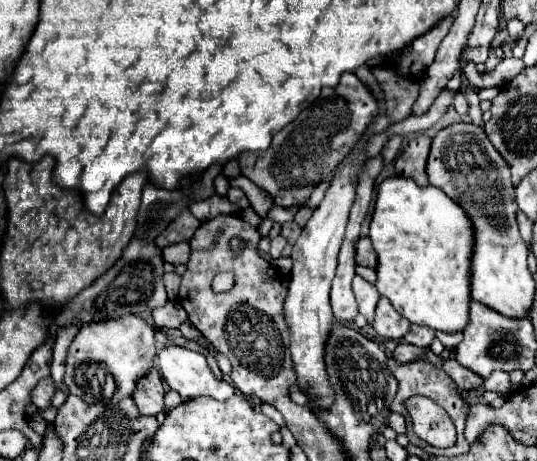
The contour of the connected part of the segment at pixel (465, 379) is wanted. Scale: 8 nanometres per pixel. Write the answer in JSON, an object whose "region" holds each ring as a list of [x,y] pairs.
{"region":[[[454,358],[452,360],[446,360],[444,362],[444,366],[442,366],[442,370],[462,388],[462,390],[472,390],[472,388],[478,388],[484,380],[478,376],[478,374],[474,374],[474,372],[470,372],[468,368],[464,368],[464,366],[460,366]]]}

